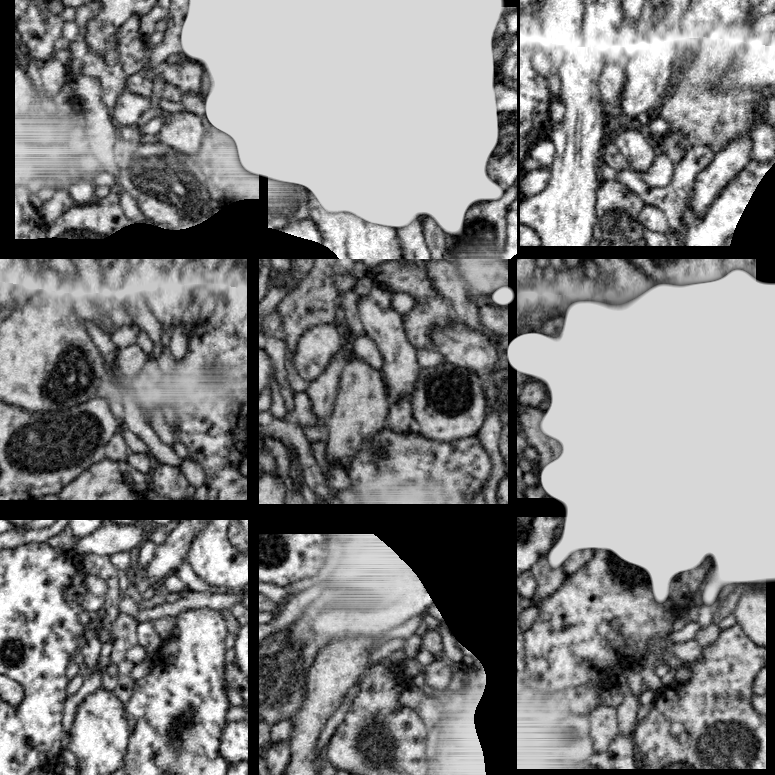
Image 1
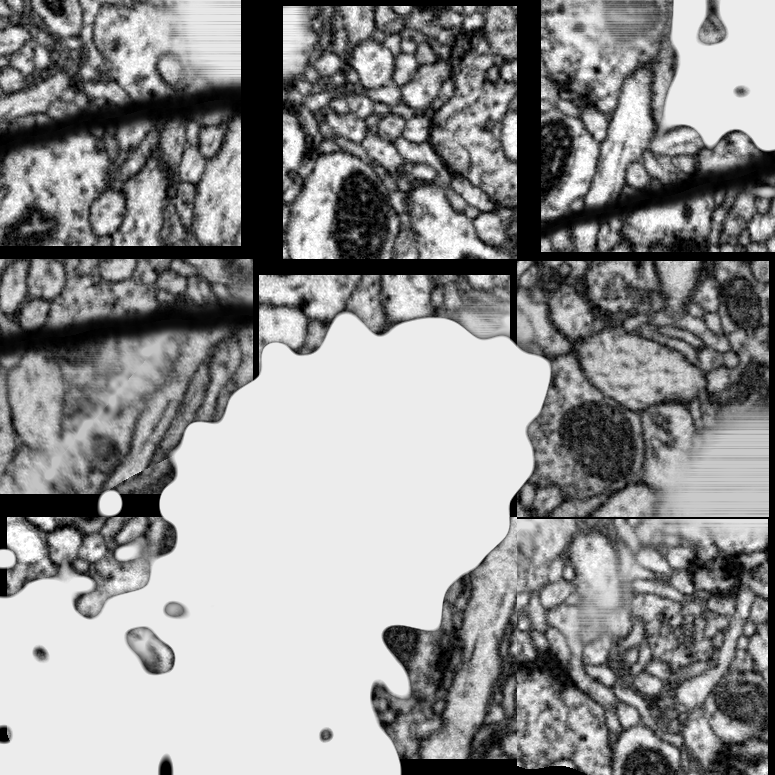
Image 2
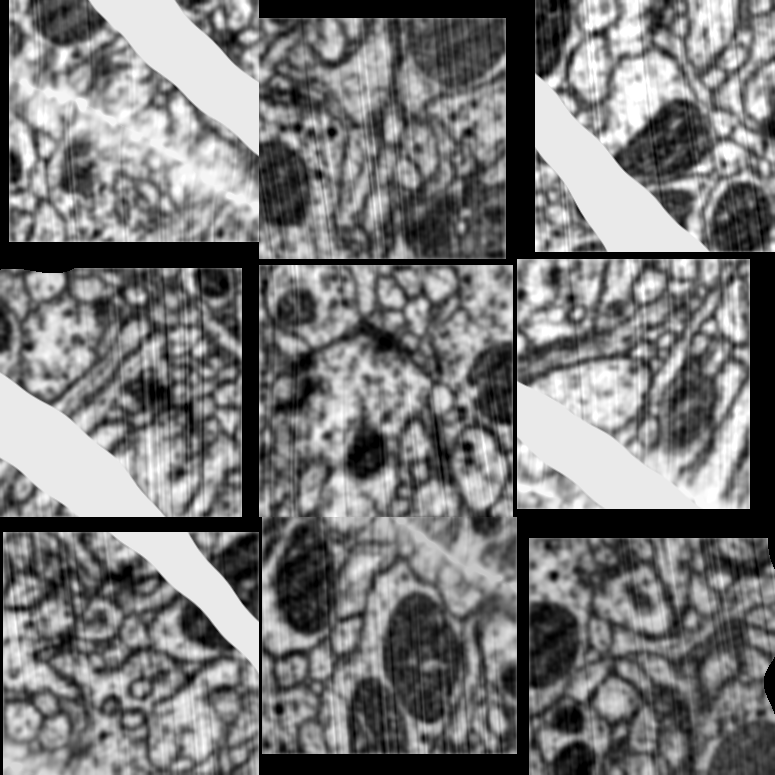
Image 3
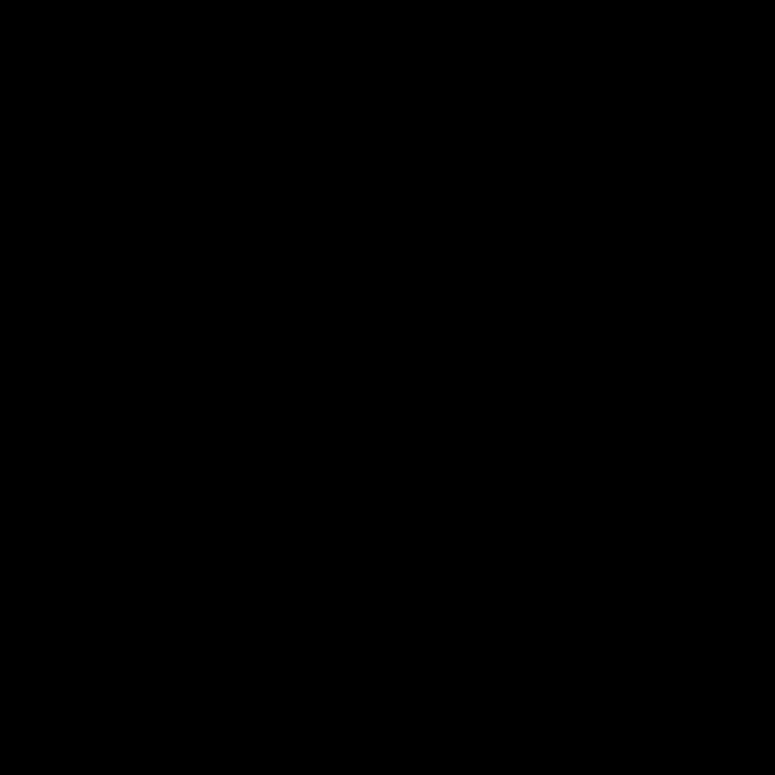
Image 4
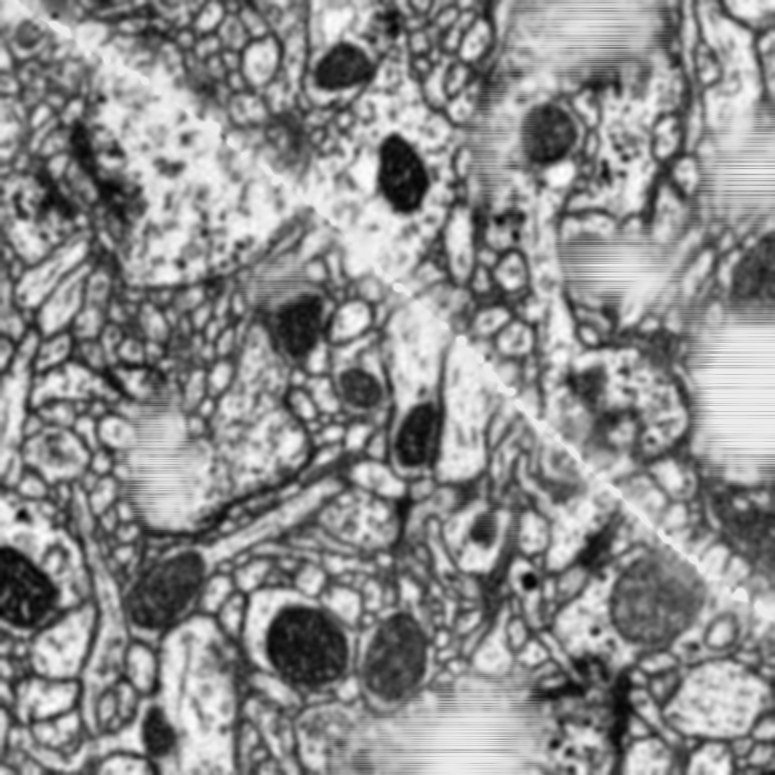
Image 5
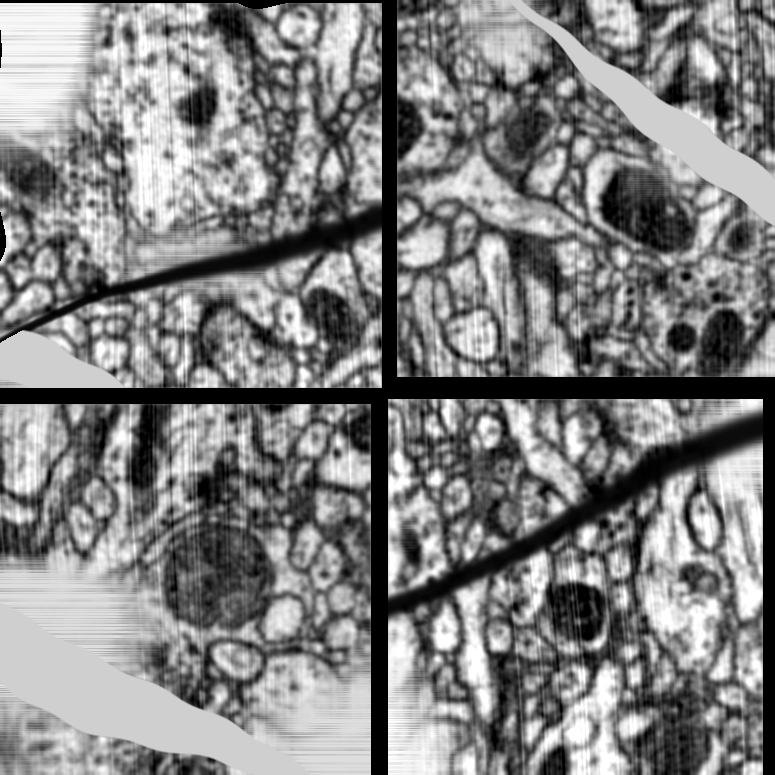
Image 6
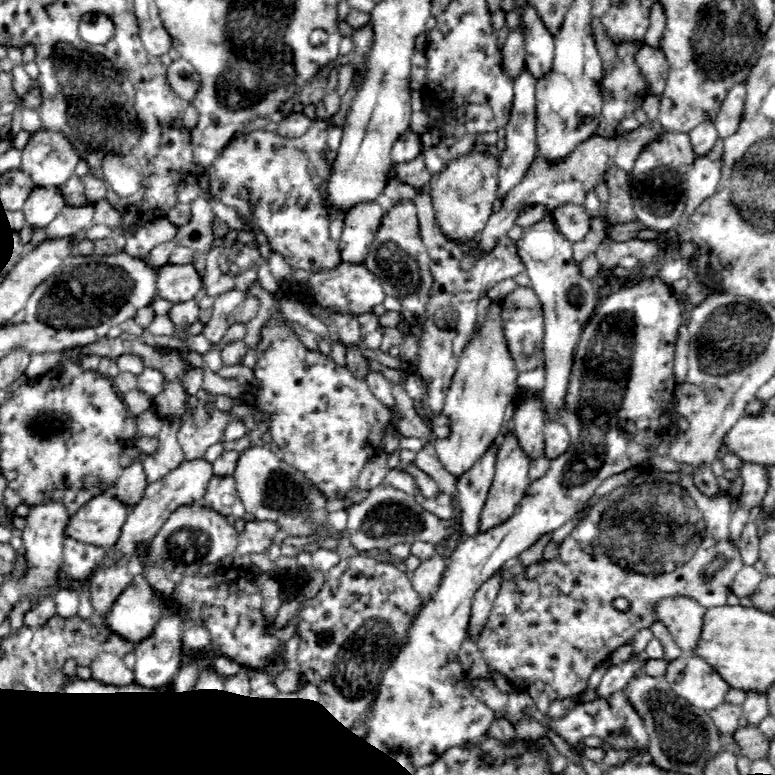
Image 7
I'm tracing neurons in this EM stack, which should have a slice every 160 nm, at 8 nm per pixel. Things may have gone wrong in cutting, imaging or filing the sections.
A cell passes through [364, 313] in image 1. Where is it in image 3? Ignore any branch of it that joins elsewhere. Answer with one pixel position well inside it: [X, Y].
[480, 466]

